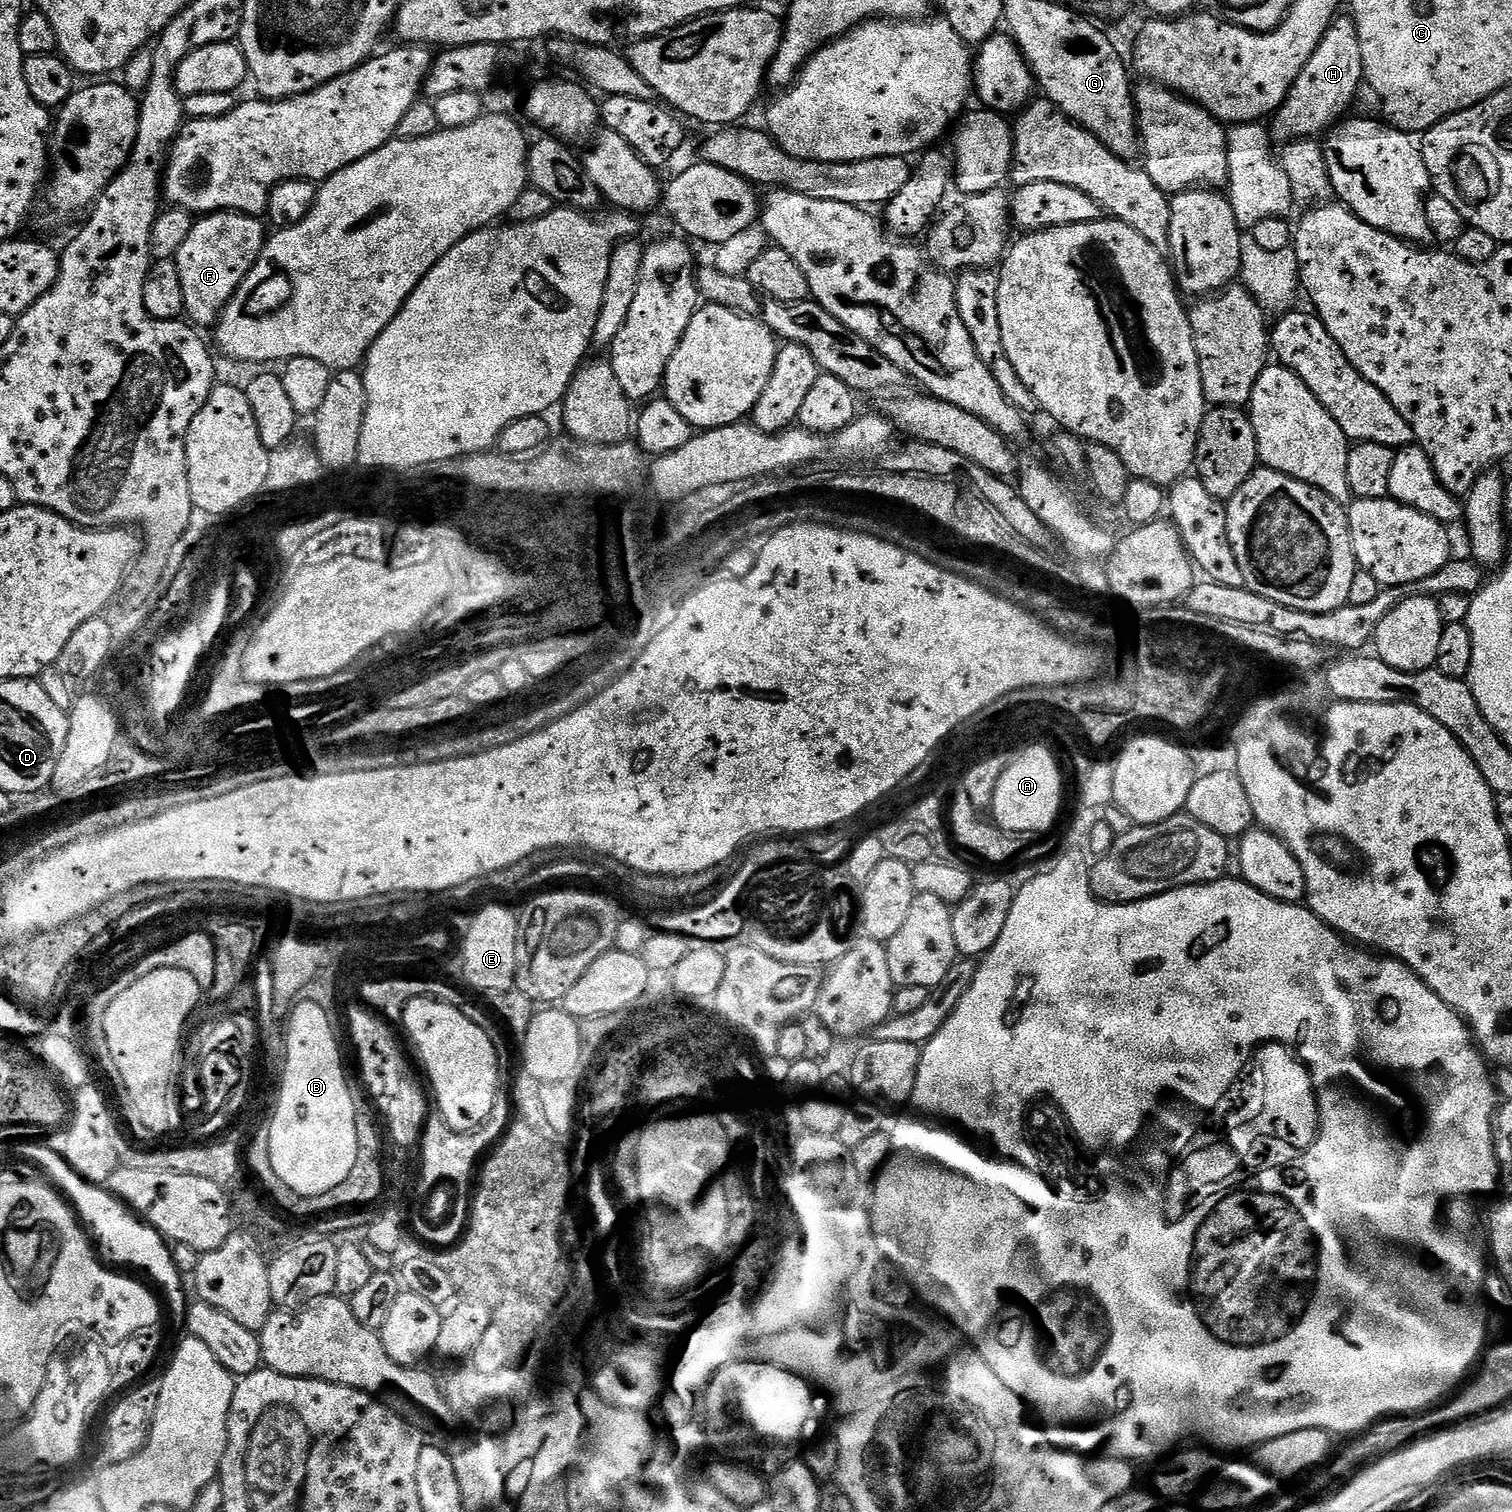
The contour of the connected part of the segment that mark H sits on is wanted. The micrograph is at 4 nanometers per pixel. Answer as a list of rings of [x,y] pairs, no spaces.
[[[1337,18],[1326,30],[1310,62],[1306,62],[1306,66],[1292,83],[1292,89],[1284,103],[1276,109],[1276,121],[1270,125],[1271,131],[1276,136],[1288,135],[1288,138],[1316,138],[1327,133],[1351,106],[1356,91],[1362,88],[1363,78],[1362,50],[1358,46],[1356,22],[1351,18]]]

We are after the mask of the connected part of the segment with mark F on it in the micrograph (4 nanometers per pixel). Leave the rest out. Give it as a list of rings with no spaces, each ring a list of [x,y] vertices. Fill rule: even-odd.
[[[213,212],[201,215],[193,223],[186,242],[182,242],[182,250],[174,257],[178,278],[182,278],[184,316],[193,325],[215,325],[220,311],[259,258],[266,239],[264,228],[266,224],[261,217],[247,216],[244,212]]]

